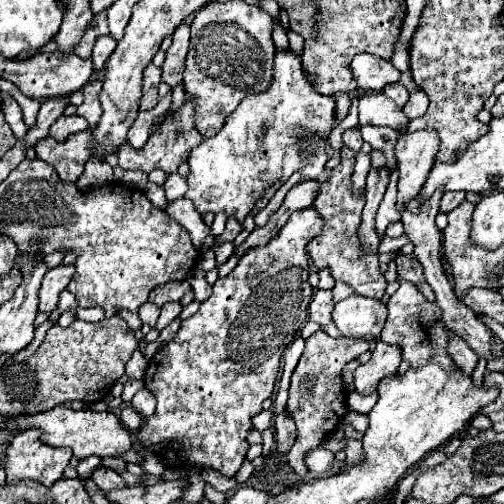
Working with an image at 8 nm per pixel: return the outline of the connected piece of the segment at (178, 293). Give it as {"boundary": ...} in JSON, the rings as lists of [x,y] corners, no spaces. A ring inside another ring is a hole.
{"boundary":[[[185,280],[167,282],[167,284],[157,286],[157,288],[153,288],[153,290],[149,292],[149,302],[157,304],[157,306],[163,306],[165,302],[173,302],[173,300],[177,302],[177,300],[182,299],[189,288],[191,288],[191,286],[189,286],[189,282],[185,282]]]}

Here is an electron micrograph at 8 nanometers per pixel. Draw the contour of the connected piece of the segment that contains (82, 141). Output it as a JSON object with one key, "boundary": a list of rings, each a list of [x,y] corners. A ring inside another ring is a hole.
{"boundary":[[[85,130],[69,136],[65,142],[55,142],[51,136],[47,136],[45,140],[37,142],[35,150],[37,158],[51,164],[61,180],[77,182],[85,170],[87,160],[93,156],[95,142],[91,132]]]}

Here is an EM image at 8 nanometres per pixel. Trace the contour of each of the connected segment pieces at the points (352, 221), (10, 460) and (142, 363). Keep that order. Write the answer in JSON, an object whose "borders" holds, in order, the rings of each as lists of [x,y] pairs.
{"borders":[[[[347,146],[341,148],[341,162],[333,168],[329,178],[319,184],[319,192],[313,200],[313,208],[323,218],[323,230],[307,244],[307,254],[313,266],[320,270],[329,270],[335,280],[349,284],[355,294],[363,294],[369,298],[381,298],[385,294],[387,282],[385,276],[379,272],[379,258],[377,252],[363,252],[359,240],[359,224],[361,212],[365,206],[365,190],[359,196],[353,194],[353,166],[355,166],[355,152]]],[[[23,430],[19,432],[9,444],[7,444],[7,450],[5,450],[5,462],[3,462],[3,468],[7,472],[7,482],[9,484],[15,484],[15,482],[21,482],[21,480],[37,480],[41,482],[43,486],[53,486],[57,480],[63,478],[63,470],[65,466],[69,464],[73,452],[69,448],[53,448],[53,446],[47,446],[39,440],[39,432],[37,430]]],[[[137,348],[131,356],[131,360],[127,362],[127,378],[137,378],[141,380],[143,374],[145,374],[145,368],[147,368],[147,358],[143,356],[143,352]]]]}

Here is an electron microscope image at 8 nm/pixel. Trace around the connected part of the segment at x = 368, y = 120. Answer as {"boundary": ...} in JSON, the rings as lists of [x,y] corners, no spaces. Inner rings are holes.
{"boundary":[[[367,94],[359,100],[359,122],[361,126],[389,126],[397,128],[407,124],[407,116],[397,104],[393,104],[385,94]]]}

